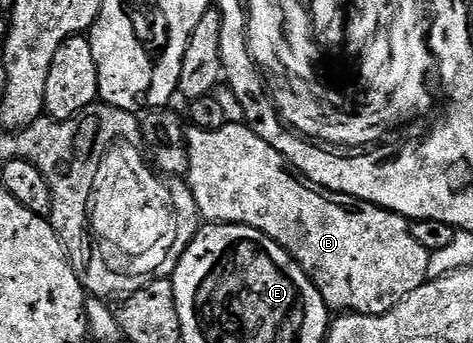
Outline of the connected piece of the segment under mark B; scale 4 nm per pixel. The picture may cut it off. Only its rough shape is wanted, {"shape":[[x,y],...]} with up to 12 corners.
{"shape":[[249,124],[191,127],[199,217],[298,261],[335,313],[426,283],[411,221],[299,178]]}

